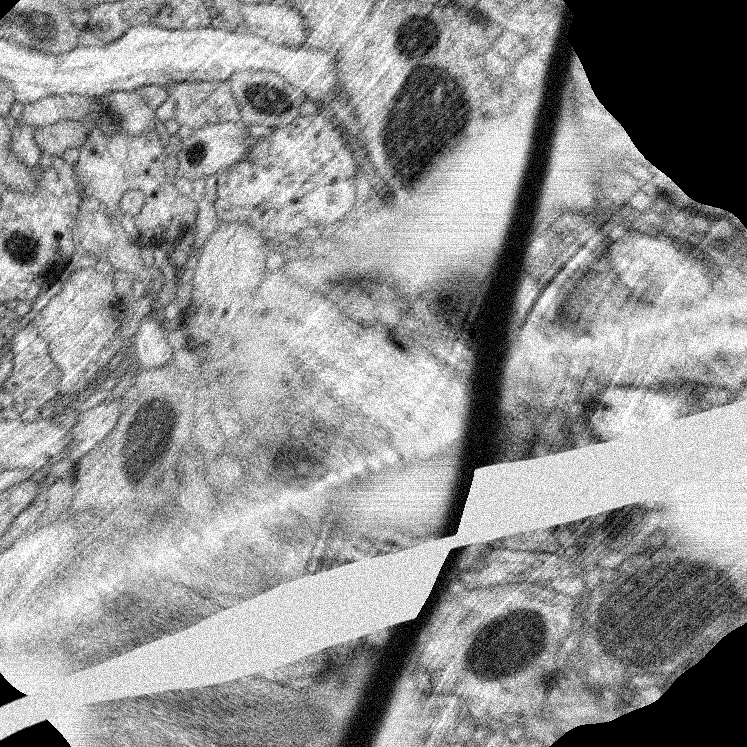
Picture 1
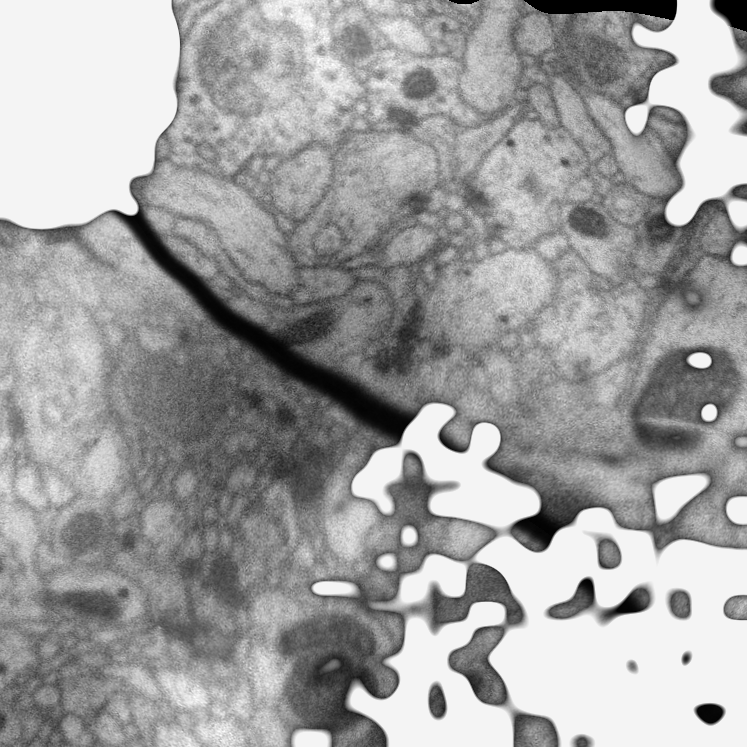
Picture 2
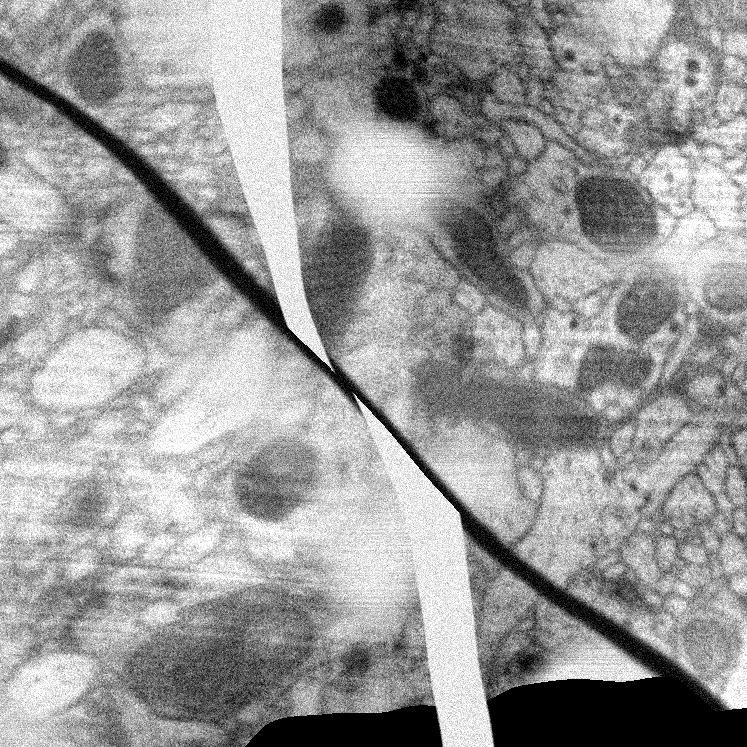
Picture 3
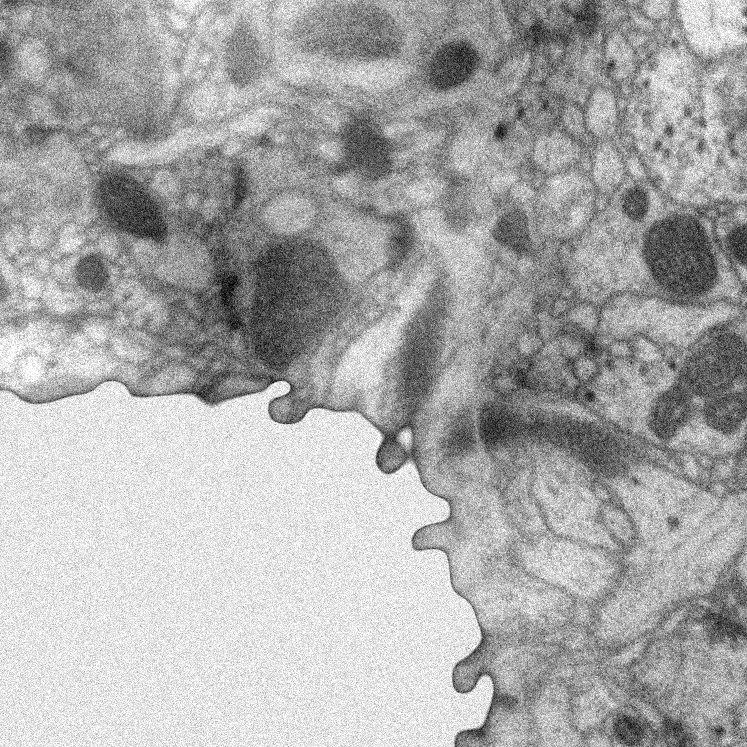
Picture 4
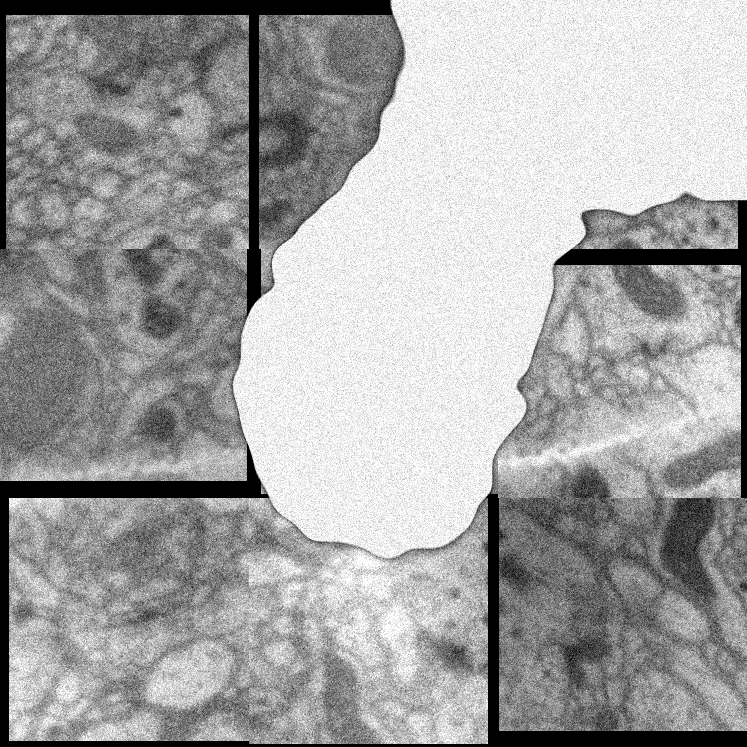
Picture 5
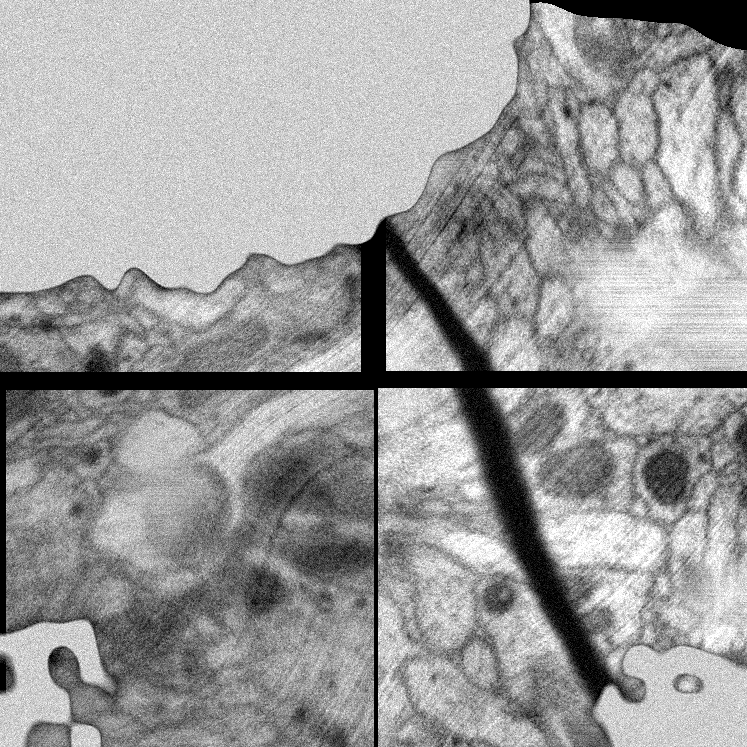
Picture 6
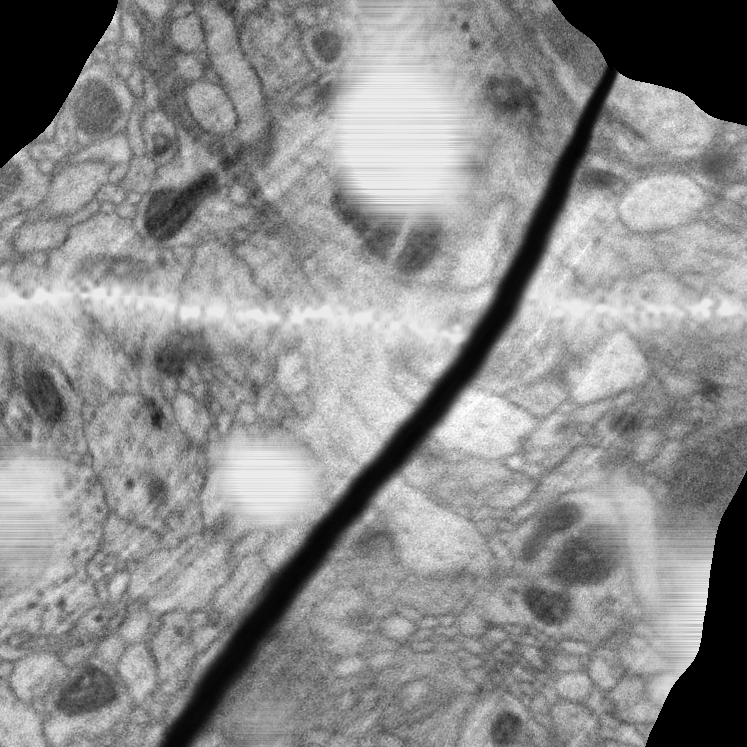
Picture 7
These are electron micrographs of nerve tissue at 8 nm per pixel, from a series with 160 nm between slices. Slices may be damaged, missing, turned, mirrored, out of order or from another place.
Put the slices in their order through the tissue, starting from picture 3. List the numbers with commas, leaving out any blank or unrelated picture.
3, 4, 6, 5, 7, 2, 1

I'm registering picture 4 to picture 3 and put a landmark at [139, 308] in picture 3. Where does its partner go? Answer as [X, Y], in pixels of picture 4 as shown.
[259, 354]

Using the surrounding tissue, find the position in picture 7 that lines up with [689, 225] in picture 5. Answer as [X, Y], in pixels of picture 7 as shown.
[86, 515]

